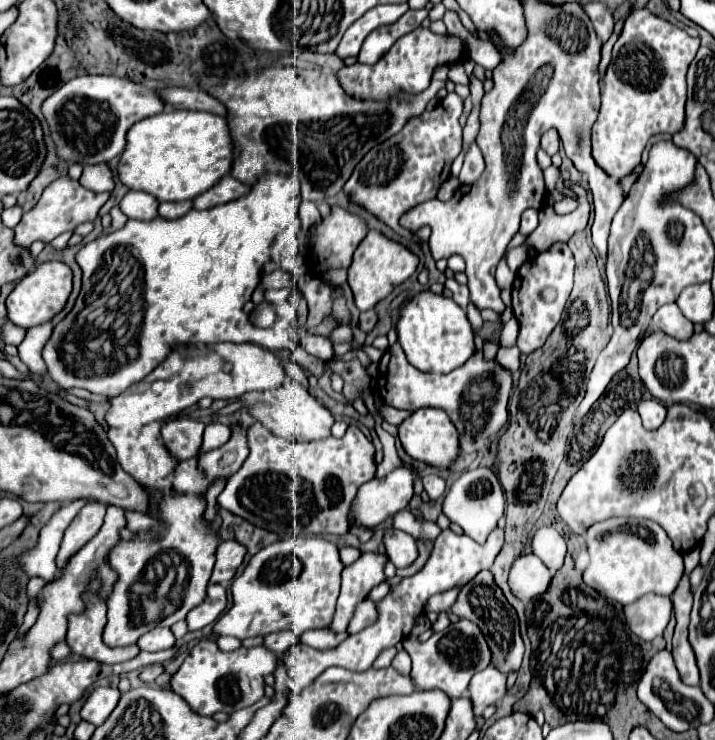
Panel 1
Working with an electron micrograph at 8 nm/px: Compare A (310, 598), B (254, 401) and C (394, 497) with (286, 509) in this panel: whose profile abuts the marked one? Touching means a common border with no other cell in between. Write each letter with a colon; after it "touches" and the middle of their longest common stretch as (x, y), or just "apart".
A: touches (310, 535)
B: touches (287, 438)
C: touches (353, 499)

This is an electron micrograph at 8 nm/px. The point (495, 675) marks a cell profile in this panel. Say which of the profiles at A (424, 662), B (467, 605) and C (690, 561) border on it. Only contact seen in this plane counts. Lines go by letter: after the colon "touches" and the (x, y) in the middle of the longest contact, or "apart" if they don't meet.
A: touches (473, 675)
B: touches (499, 668)
C: apart

